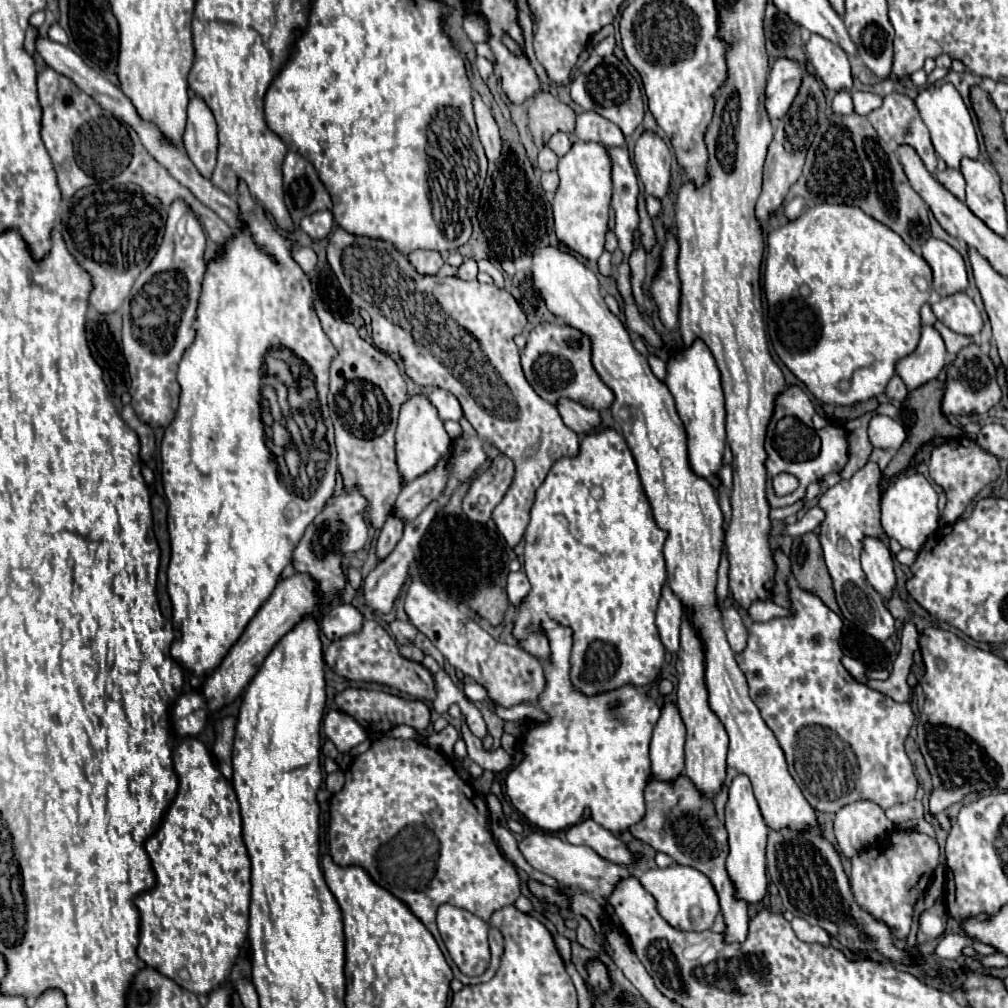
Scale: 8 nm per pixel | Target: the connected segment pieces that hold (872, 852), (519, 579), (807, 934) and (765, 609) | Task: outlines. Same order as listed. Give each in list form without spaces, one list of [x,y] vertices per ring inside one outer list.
[[[894,831],[882,845],[870,847],[852,859],[850,887],[854,899],[876,921],[884,923],[896,941],[904,941],[910,931],[914,905],[926,891],[938,863],[940,847],[936,839],[914,831]]]
[[[520,569],[520,571],[516,571],[516,573],[510,573],[508,575],[508,599],[510,599],[510,603],[518,609],[518,605],[522,603],[522,599],[528,595],[528,591],[530,591],[530,583],[528,583],[528,579],[526,579],[526,573]]]
[[[794,917],[792,919],[792,929],[794,929],[794,933],[802,939],[802,941],[806,941],[806,943],[822,943],[822,945],[828,945],[830,943],[830,937],[828,937],[828,933],[822,929],[822,927],[818,927],[818,925],[810,925],[806,919],[802,919],[802,917]]]
[[[758,599],[756,603],[752,603],[752,607],[746,609],[746,615],[750,621],[770,621],[774,617],[784,617],[790,615],[790,611],[786,607],[780,607],[776,603],[772,603],[770,599]]]

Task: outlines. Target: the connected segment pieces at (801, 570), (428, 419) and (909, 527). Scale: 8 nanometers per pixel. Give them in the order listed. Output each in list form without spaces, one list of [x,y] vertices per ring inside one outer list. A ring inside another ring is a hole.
[[[804,533],[794,539],[792,551],[792,575],[796,577],[800,587],[806,587],[806,591],[818,591],[818,597],[834,611],[840,611],[834,597],[832,579],[828,575],[820,539],[816,533]]]
[[[418,393],[408,397],[406,403],[400,407],[400,417],[398,417],[398,429],[396,429],[396,455],[398,455],[398,469],[404,481],[412,481],[418,475],[430,471],[438,459],[442,459],[452,441],[444,429],[442,419],[438,417],[436,407],[430,403],[426,393]]]
[[[905,471],[890,483],[882,495],[882,529],[890,539],[912,551],[920,551],[928,535],[938,529],[938,495],[924,475]]]

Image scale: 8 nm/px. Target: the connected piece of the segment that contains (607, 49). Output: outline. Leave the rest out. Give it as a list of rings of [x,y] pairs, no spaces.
[[[612,35],[612,36],[605,38],[598,45],[596,45],[594,50],[599,56],[605,57],[613,53],[615,44],[616,44],[615,37]]]

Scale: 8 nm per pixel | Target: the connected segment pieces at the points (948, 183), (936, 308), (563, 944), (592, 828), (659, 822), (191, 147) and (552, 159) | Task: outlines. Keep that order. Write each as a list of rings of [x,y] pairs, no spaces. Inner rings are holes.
[[[946,169],[946,171],[938,173],[936,179],[938,179],[952,195],[956,195],[960,201],[964,201],[964,185],[966,185],[966,183],[964,183],[964,177],[962,177],[960,171]]]
[[[966,293],[940,299],[932,305],[932,311],[938,317],[938,321],[942,321],[954,333],[972,337],[982,331],[982,315]]]
[[[561,935],[554,936],[554,942],[558,949],[558,952],[560,953],[560,956],[562,957],[562,960],[565,963],[570,962],[571,960],[571,942],[567,938]]]
[[[584,819],[572,827],[566,829],[566,839],[574,845],[588,845],[598,855],[612,863],[620,865],[632,865],[636,861],[634,853],[628,849],[628,845],[618,839],[612,831],[604,829],[602,825],[594,823],[592,819]]]
[[[684,773],[678,775],[672,781],[660,781],[656,775],[650,775],[644,789],[644,801],[646,801],[646,815],[640,823],[632,825],[628,831],[652,845],[656,851],[662,851],[670,855],[680,865],[692,865],[698,871],[702,871],[710,881],[714,883],[720,907],[726,919],[726,943],[740,943],[746,939],[748,931],[748,905],[742,899],[736,899],[734,895],[734,883],[730,881],[730,875],[726,871],[726,857],[728,857],[728,835],[724,823],[716,815],[714,801],[706,797]]]
[[[198,95],[190,97],[188,123],[182,143],[200,175],[210,179],[216,167],[216,149],[218,149],[216,121],[212,111],[206,107],[206,103],[202,103],[202,99],[198,99]]]
[[[544,147],[540,151],[540,155],[538,155],[538,167],[542,171],[554,171],[556,165],[558,165],[558,157],[554,155],[554,151],[550,151],[548,147]]]

